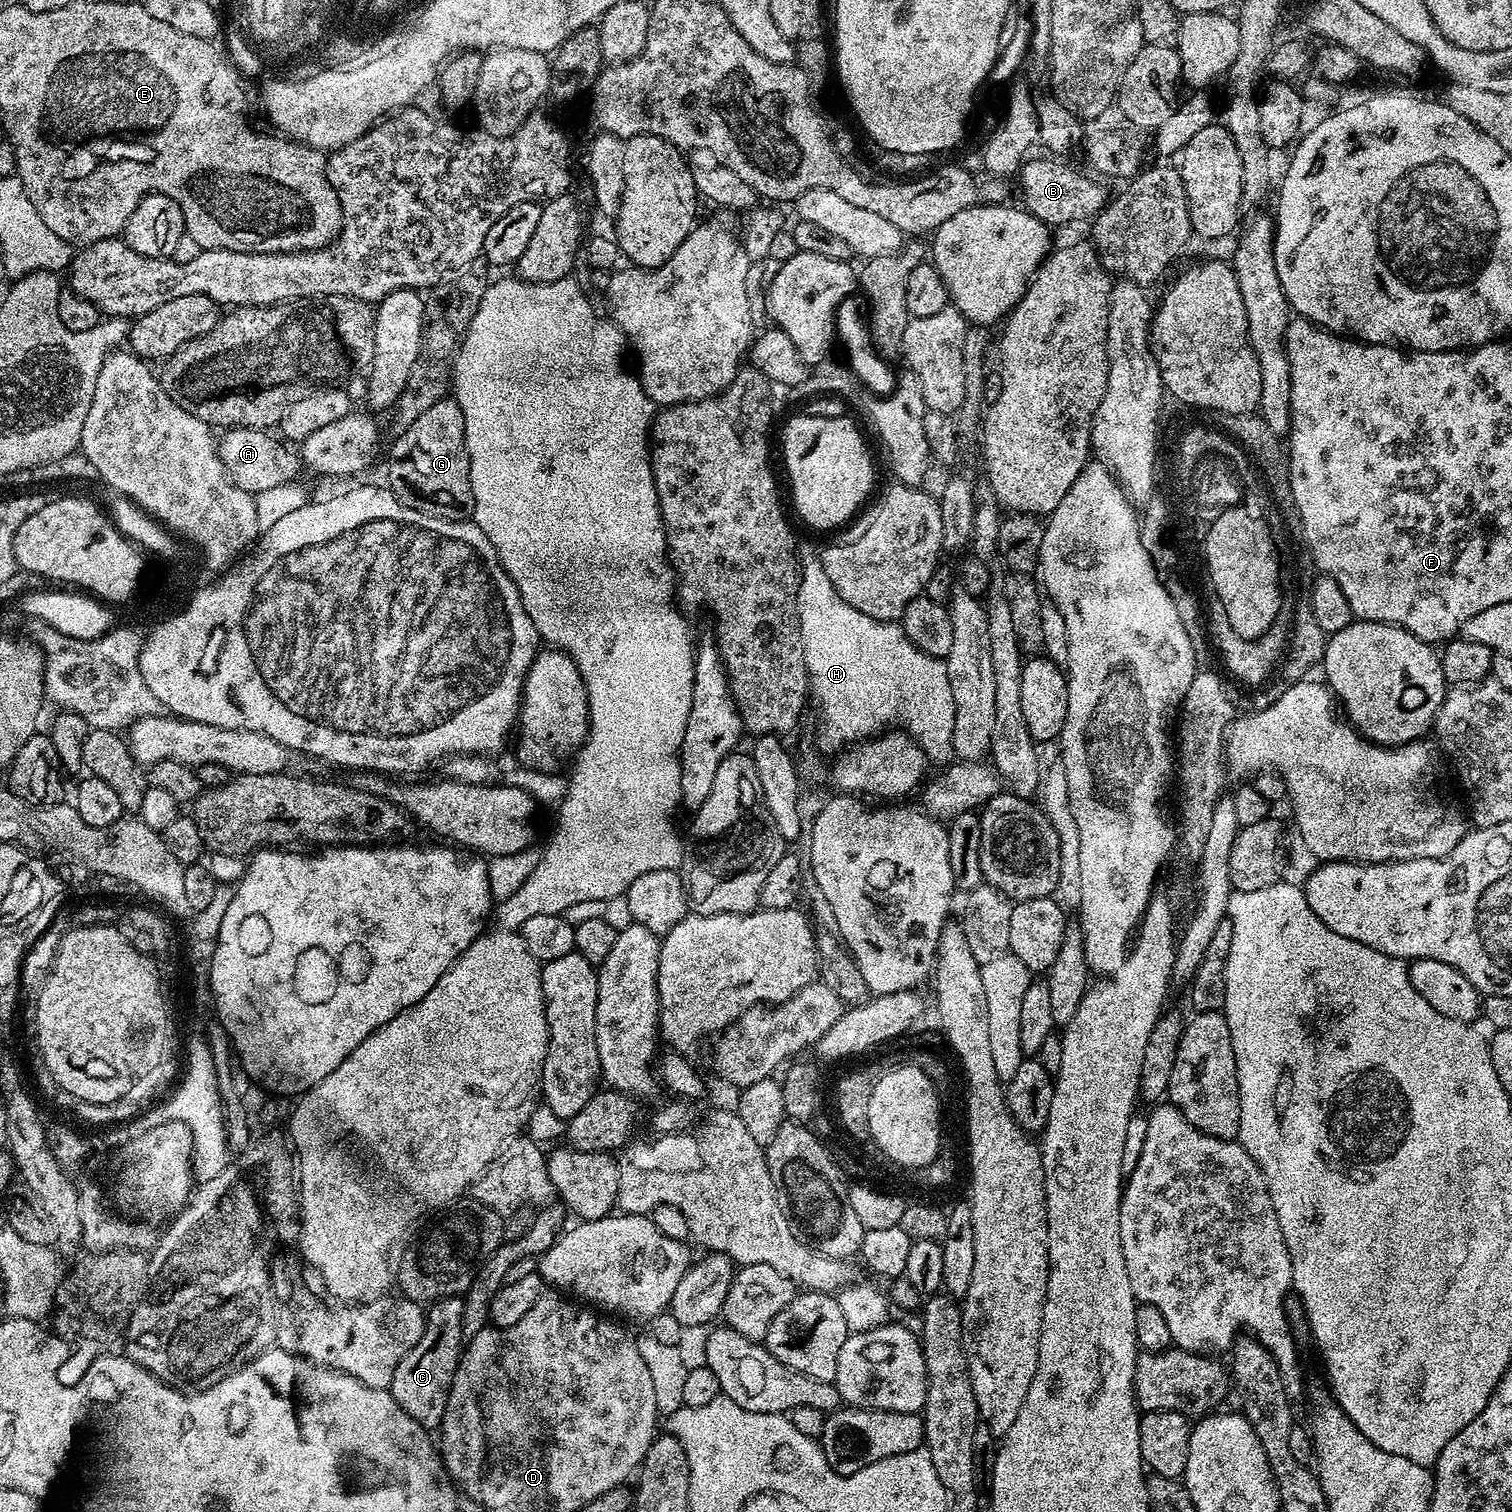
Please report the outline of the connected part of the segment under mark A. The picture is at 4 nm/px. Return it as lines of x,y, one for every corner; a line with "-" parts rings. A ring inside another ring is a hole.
230,428
219,437
220,461
242,490
253,494
265,492
274,486
293,483
299,477
296,475
302,472
299,455
293,449
291,452
283,439
275,440
272,435
271,431
262,428

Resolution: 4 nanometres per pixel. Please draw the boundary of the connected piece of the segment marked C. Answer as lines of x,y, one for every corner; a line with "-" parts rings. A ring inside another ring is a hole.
447,1296
441,1300
433,1300
427,1305
424,1318
422,1338
408,1351
406,1358
398,1362
398,1370
394,1370
392,1387
393,1398
421,1424
425,1430
439,1429
444,1422
448,1409
448,1395
460,1365
461,1355
466,1347
466,1337
462,1326
463,1299
459,1296

